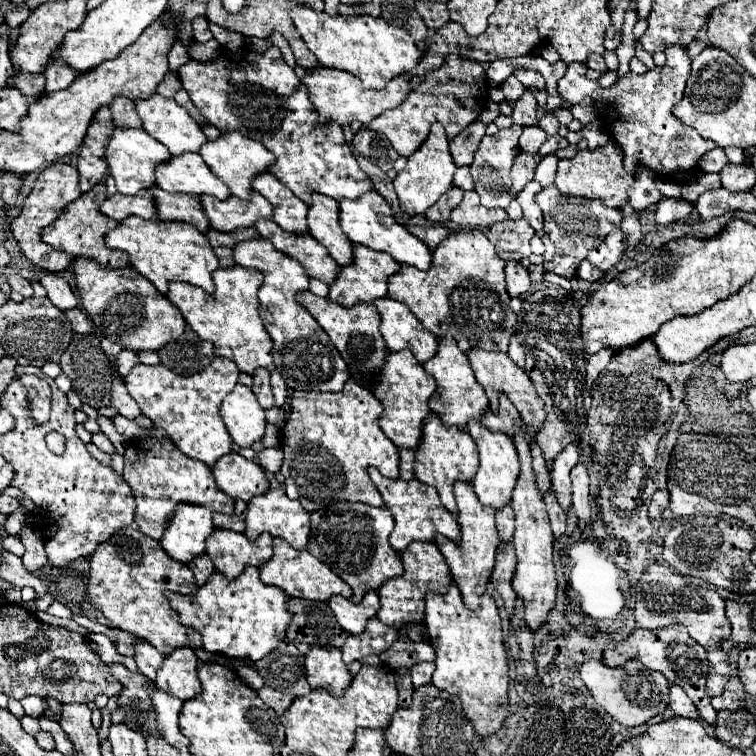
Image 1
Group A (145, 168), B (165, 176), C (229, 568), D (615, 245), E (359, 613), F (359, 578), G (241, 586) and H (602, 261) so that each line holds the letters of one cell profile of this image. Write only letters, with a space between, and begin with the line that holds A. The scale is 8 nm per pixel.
A
B
C
D H
E
F
G

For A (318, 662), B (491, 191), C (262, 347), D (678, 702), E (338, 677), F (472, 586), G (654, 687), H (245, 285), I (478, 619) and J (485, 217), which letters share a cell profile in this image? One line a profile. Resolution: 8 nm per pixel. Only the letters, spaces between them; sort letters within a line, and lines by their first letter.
A E
B
C H
D
F
G
I
J

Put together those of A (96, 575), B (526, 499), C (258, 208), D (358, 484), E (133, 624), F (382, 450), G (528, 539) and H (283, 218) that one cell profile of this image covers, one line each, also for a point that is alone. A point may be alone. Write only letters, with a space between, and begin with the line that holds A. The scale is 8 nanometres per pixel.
A E
B G
C
D F
H

